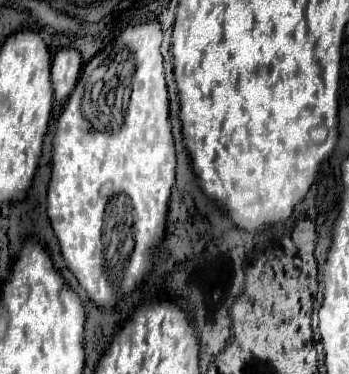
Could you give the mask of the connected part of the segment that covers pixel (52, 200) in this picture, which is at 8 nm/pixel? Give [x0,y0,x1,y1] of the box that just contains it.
[47,22,177,308]

